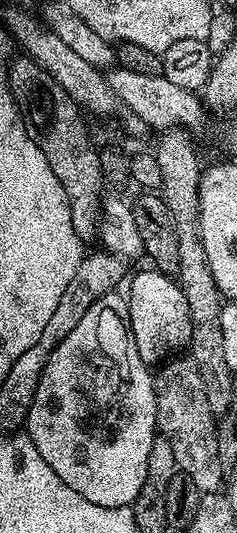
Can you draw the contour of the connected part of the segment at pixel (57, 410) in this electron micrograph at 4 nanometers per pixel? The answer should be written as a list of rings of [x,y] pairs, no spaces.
[[[105,297],[94,301],[90,309],[86,309],[86,317],[74,325],[74,330],[64,338],[59,345],[50,353],[46,365],[42,369],[42,377],[38,381],[38,389],[34,389],[34,401],[28,410],[26,420],[26,434],[32,440],[32,444],[42,453],[42,461],[58,473],[58,477],[74,493],[86,497],[86,501],[94,501],[94,505],[103,507],[131,507],[133,501],[142,493],[142,485],[146,481],[146,469],[150,465],[150,445],[158,438],[156,425],[156,385],[153,372],[150,367],[142,361],[135,348],[135,339],[132,336],[131,325],[128,322],[128,304],[123,298]]]

